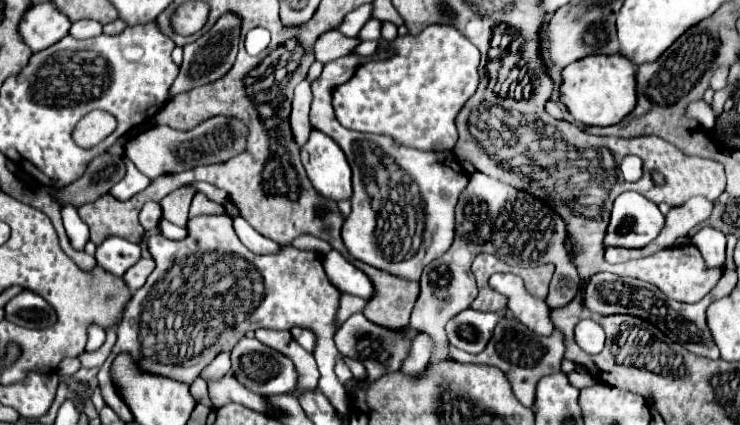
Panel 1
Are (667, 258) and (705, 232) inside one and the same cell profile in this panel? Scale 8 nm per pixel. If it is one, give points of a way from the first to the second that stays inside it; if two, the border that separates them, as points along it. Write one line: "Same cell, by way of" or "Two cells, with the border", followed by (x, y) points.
Two cells, with the border (691, 242), (699, 249), (699, 252), (702, 254), (703, 260), (705, 261), (706, 267), (708, 269), (723, 268)

